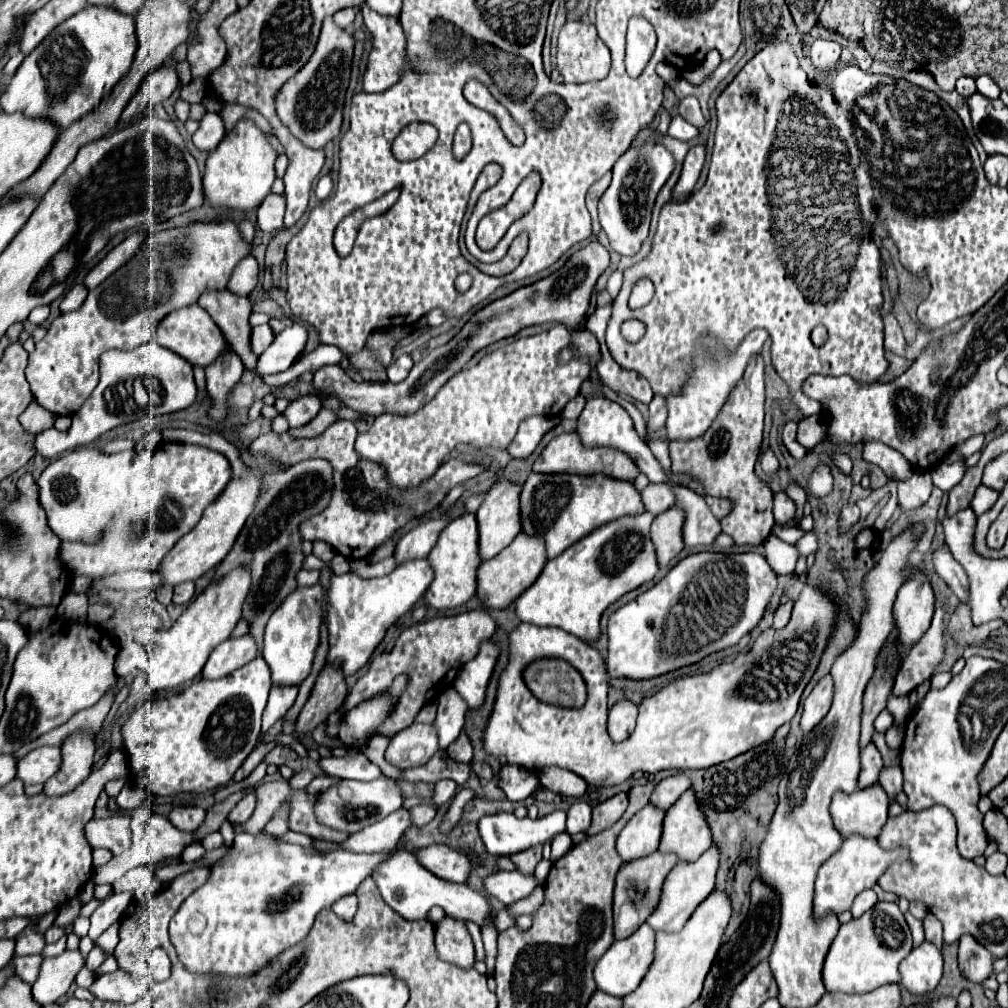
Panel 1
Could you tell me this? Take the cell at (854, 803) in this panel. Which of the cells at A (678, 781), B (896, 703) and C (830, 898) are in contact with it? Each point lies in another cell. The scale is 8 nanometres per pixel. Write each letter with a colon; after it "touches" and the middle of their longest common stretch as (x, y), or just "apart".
A: apart
B: apart
C: touches (861, 834)

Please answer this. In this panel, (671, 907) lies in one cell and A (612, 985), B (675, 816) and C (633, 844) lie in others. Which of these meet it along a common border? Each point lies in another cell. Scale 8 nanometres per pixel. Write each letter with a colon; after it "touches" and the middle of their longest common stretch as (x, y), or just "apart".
A: touches (650, 926)
B: touches (696, 858)
C: apart

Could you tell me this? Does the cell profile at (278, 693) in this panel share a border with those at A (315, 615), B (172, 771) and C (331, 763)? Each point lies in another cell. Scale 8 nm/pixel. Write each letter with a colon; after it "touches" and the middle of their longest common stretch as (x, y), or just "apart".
A: touches (285, 685)
B: touches (264, 710)
C: apart

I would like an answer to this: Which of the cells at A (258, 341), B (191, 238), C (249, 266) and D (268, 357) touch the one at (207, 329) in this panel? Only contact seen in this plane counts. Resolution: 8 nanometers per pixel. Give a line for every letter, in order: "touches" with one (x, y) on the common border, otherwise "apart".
A: apart
B: touches (171, 311)
C: apart
D: apart

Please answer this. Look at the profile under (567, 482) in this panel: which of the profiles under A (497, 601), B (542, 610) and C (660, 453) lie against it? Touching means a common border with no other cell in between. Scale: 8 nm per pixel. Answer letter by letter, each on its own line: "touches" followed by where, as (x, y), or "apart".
A: touches (540, 539)
B: touches (593, 532)
C: apart

